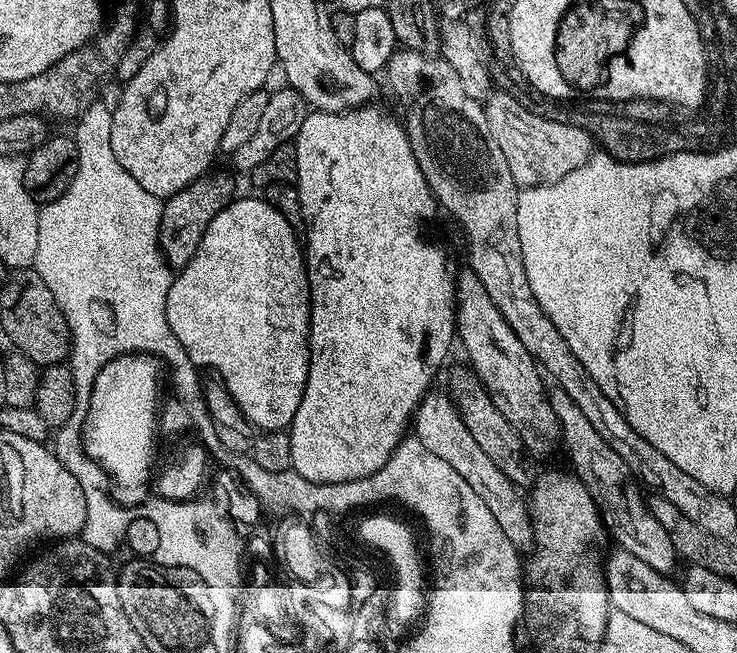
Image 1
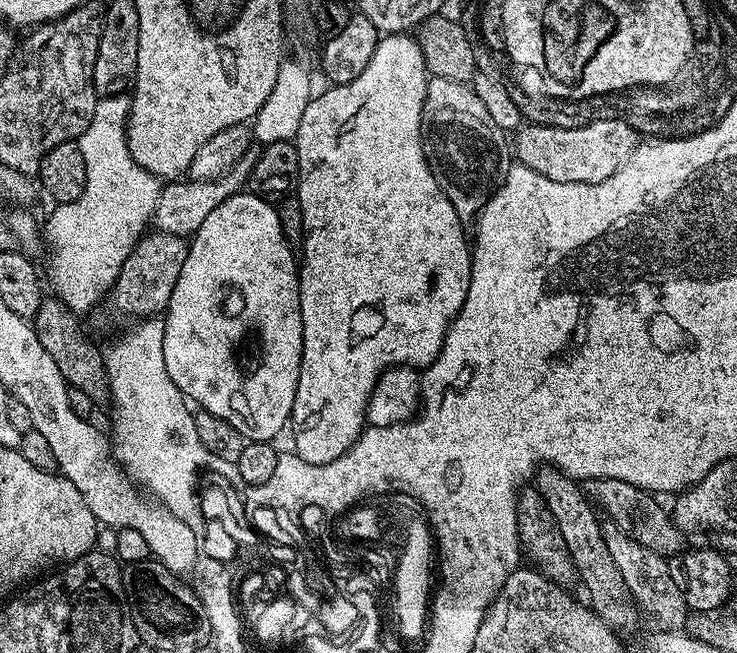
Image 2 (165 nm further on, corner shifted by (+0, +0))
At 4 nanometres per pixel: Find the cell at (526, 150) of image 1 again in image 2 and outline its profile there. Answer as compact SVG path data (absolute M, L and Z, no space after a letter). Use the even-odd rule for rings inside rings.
M605 118L589 119L581 123L579 128L559 128L528 122L515 133L514 139L515 159L530 166L530 170L554 182L570 182L574 186L595 186L598 182L608 180L614 174L614 170L626 164L637 146L638 133L622 119Z

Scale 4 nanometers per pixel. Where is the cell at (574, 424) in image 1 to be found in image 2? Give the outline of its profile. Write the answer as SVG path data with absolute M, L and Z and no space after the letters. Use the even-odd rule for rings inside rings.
M611 522L601 523L600 529L606 542L606 550L610 550L610 558L614 558L614 566L622 574L622 582L626 582L628 593L645 613L649 612L660 623L664 630L680 630L685 627L684 618L690 609L684 605L682 590L678 590L678 582L670 578L670 566L663 556L654 554L654 550L646 550L646 546L638 546L634 538L630 538L618 526Z

